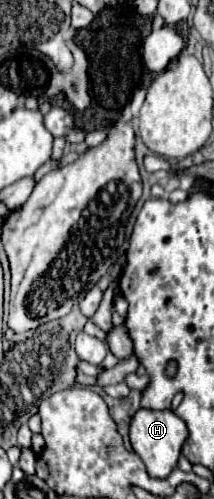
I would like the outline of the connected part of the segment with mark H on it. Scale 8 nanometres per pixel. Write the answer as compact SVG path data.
M139 408L129 422L129 440L131 440L133 452L137 452L139 458L143 460L149 476L167 478L171 470L177 466L181 446L187 440L187 426L173 410Z

